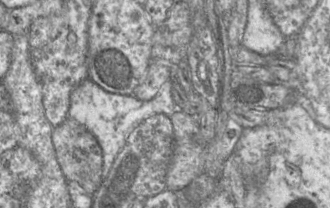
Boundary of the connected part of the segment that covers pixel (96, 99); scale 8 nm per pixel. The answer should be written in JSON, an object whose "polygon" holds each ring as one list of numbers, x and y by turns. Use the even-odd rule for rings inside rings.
{"polygon":[[175,77,167,80,159,89,154,98,141,101,133,95,120,95,105,91,98,84,87,78,81,82,70,95,68,118,86,127,98,141,103,153,102,178,106,178,110,168,123,148,129,133,145,119,156,115,173,115,180,110,171,93,172,83]]}

